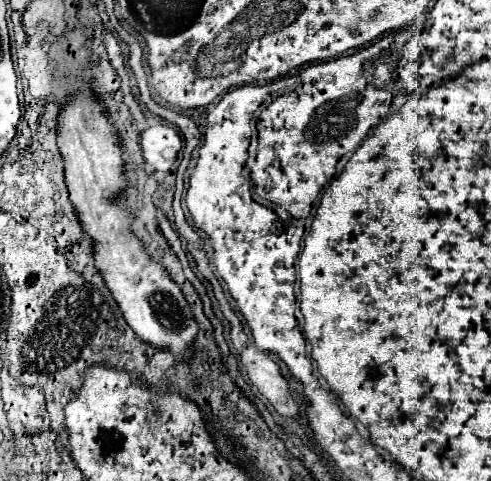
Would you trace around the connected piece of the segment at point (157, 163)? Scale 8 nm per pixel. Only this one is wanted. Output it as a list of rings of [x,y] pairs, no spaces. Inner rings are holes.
[[[155,124],[143,130],[141,148],[145,162],[149,162],[157,172],[169,172],[181,150],[181,136],[173,126]]]

